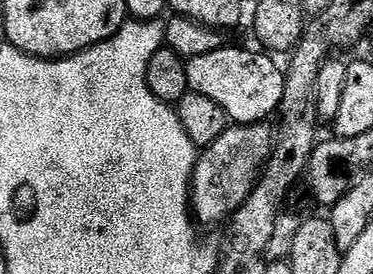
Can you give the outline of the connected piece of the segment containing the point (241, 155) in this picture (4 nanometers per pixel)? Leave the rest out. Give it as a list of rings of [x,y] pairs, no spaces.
[[[266,122],[231,126],[216,138],[216,142],[201,149],[190,189],[190,207],[199,221],[202,219],[206,224],[219,225],[229,221],[234,211],[241,208],[252,194],[276,143],[275,129],[270,126]]]

